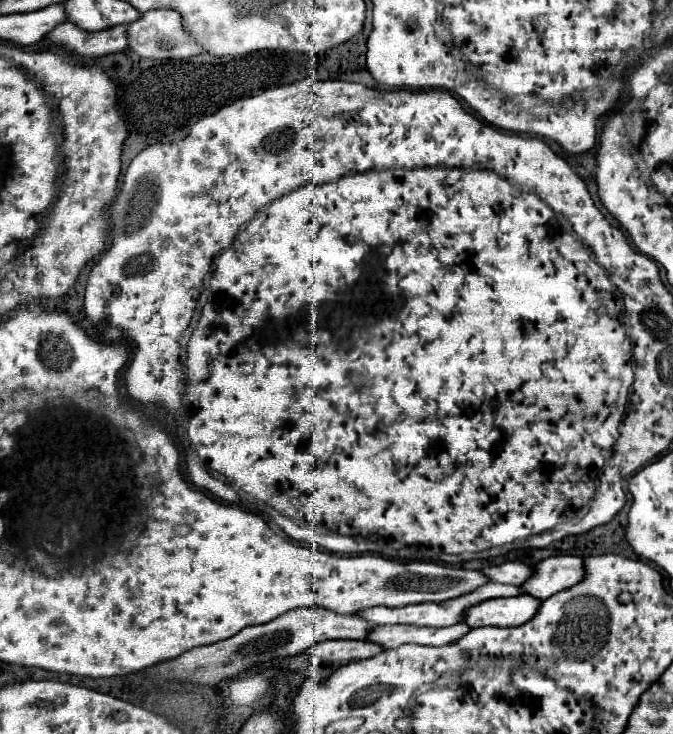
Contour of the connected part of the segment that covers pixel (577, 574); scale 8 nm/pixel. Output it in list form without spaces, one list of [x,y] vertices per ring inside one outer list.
[[[549,556],[533,566],[533,574],[521,584],[521,590],[533,598],[545,600],[563,588],[571,588],[583,578],[583,560],[577,556]]]

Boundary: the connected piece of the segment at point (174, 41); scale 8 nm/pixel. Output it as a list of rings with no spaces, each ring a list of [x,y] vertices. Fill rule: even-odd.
[[[151,10],[145,12],[139,20],[127,26],[127,40],[129,40],[129,50],[139,54],[141,58],[189,58],[195,54],[201,54],[199,44],[183,32],[183,24],[179,20],[177,12],[171,10]]]

